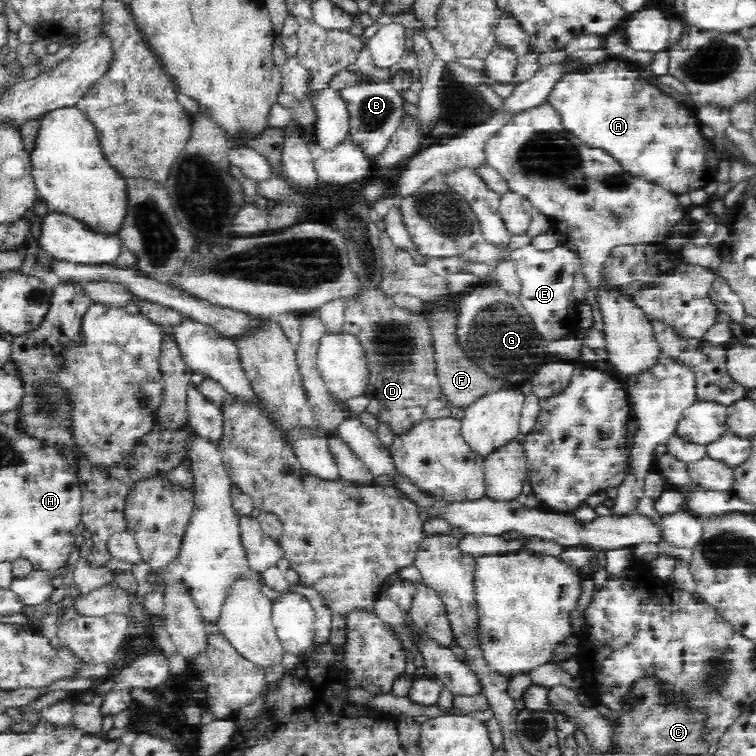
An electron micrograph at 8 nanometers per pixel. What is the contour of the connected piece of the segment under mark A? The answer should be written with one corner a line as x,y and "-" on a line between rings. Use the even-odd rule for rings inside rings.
609,58
603,63
590,64
587,70
572,72
554,86
548,101
556,107
564,128
590,147
606,151
630,176
657,184
672,194
686,194
714,182
720,157
713,143
702,136
702,124
696,119
694,107
686,108
683,103
663,93
633,64
626,66
616,62
618,59

